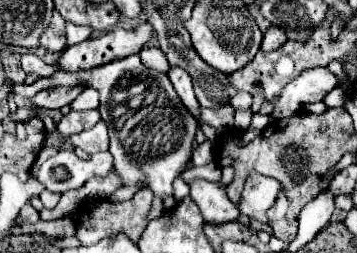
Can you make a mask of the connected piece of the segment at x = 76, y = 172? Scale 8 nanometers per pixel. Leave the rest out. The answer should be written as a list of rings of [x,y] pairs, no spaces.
[[[58,151],[38,169],[38,181],[48,191],[64,193],[82,187],[92,177],[106,177],[112,171],[112,155],[108,151],[94,153],[90,159],[80,159],[74,151]]]

